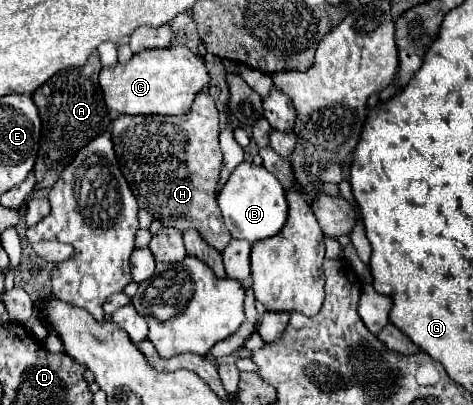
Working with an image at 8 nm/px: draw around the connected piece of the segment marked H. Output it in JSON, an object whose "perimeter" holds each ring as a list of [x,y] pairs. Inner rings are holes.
{"perimeter":[[[200,92],[192,104],[192,110],[182,116],[126,116],[120,114],[116,120],[112,120],[112,142],[114,152],[120,164],[120,170],[130,184],[138,206],[148,210],[156,220],[160,220],[164,226],[176,228],[180,232],[194,228],[200,232],[202,240],[216,250],[224,250],[232,236],[222,226],[220,230],[210,230],[210,218],[220,218],[220,210],[216,204],[216,186],[220,182],[220,170],[222,170],[222,150],[218,144],[218,132],[220,132],[220,114],[216,110],[216,102],[208,92]]]}

